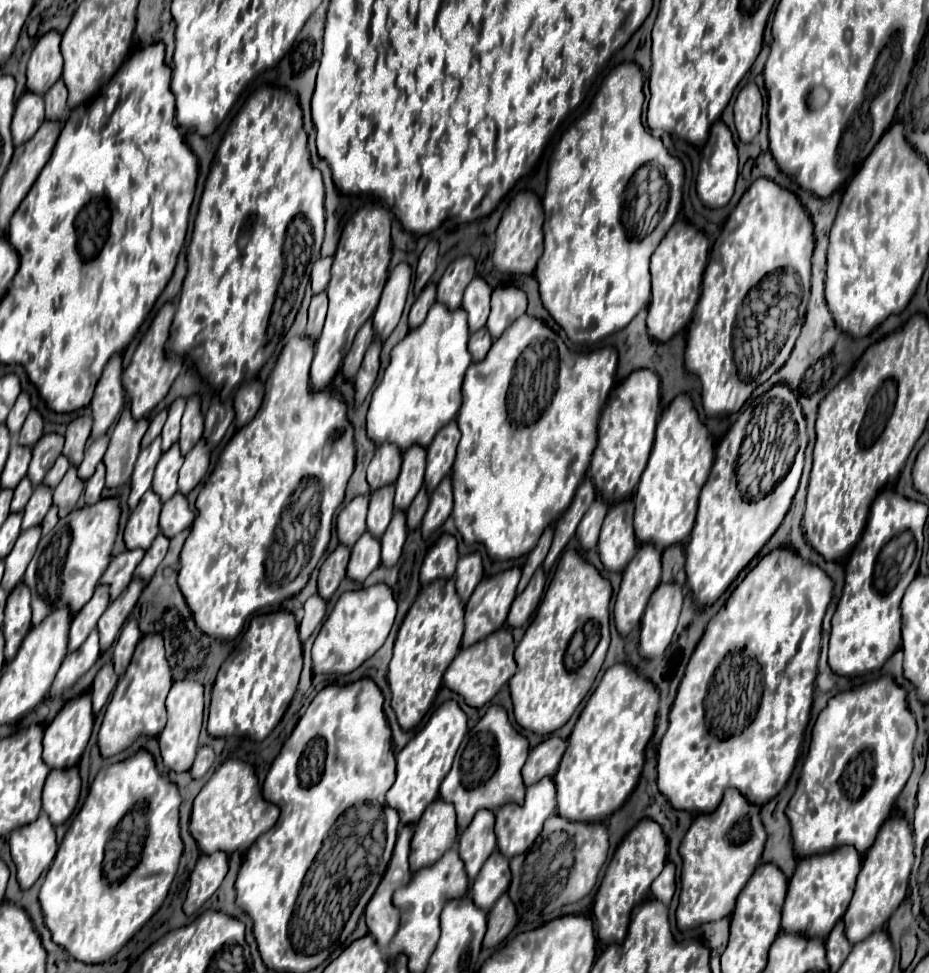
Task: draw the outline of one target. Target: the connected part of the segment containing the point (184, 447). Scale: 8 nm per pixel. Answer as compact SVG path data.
M197 394L187 398L187 406L181 418L181 438L179 438L179 446L181 452L187 454L191 450L191 446L201 438L203 434L203 414L201 414L201 400Z

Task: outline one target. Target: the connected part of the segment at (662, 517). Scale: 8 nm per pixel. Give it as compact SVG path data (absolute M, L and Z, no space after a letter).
M675 396L657 422L653 450L635 492L633 522L639 542L653 542L657 548L665 548L689 540L691 528L695 524L699 492L709 476L713 454L713 440L709 438L707 426L699 422L691 396Z

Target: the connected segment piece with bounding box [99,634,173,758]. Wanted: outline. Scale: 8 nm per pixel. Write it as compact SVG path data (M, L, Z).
M145 634L139 640L139 646L135 648L133 660L121 680L117 682L117 688L107 704L103 724L99 730L99 748L101 756L109 758L121 750L125 750L139 734L147 736L157 736L165 722L167 722L167 712L165 712L165 698L167 692L173 684L169 662L165 658L165 648L163 648L163 638L159 634Z

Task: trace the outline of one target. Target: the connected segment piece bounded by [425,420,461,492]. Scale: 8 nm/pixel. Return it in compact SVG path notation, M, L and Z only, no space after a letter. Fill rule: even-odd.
M451 420L435 434L433 442L427 446L427 470L425 470L427 492L433 492L441 478L451 472L459 438L461 432L457 428L457 422Z

